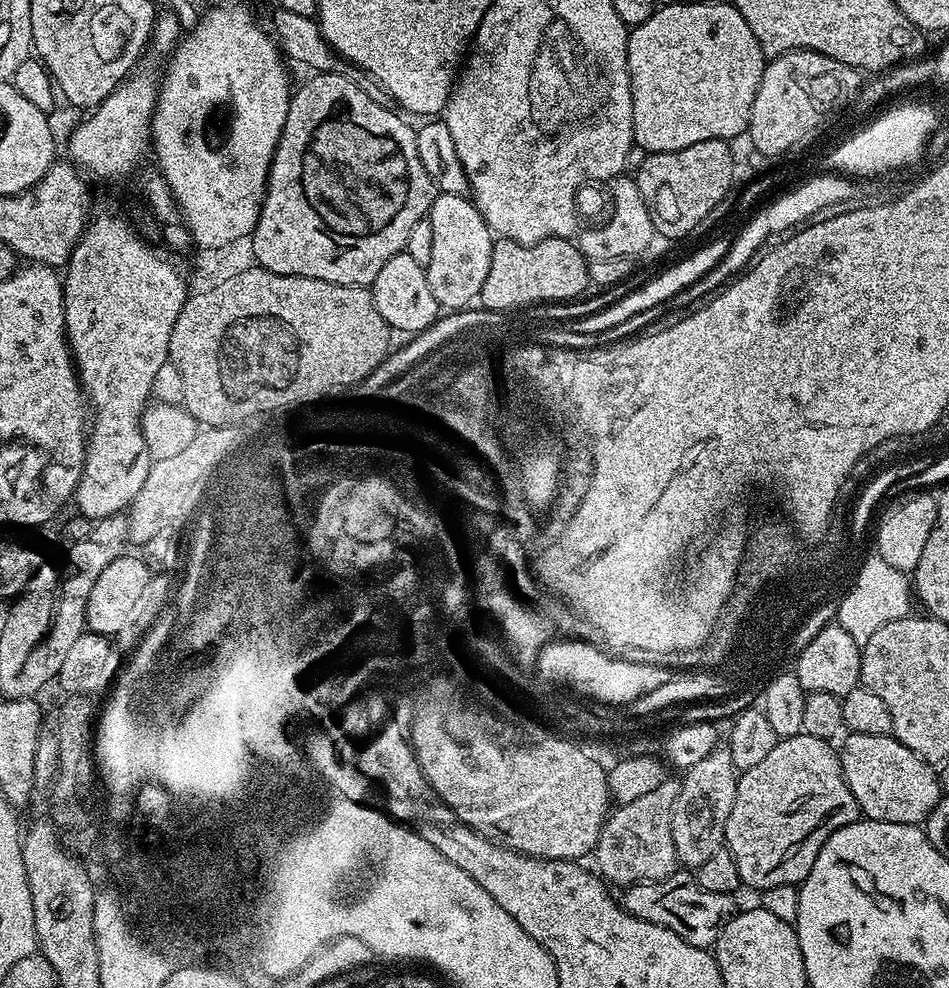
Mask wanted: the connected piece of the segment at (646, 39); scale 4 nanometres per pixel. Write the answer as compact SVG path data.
M732 3L657 7L646 22L631 29L627 42L635 145L645 153L662 153L686 149L695 142L729 141L742 136L750 122L754 94L758 94L765 63L766 57L758 38L754 38L750 26L746 26L746 20Z

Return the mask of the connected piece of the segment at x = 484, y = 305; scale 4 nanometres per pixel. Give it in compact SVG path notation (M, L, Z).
M555 236L537 244L519 244L497 239L492 245L490 274L482 282L478 301L481 309L511 313L511 308L524 308L539 300L572 300L590 288L588 261L571 239Z

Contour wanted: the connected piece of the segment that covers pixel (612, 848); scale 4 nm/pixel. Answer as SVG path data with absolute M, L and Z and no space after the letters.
M666 778L658 790L650 790L650 794L634 798L634 802L619 805L609 815L594 849L595 867L605 881L619 886L643 884L650 880L664 880L677 871L672 812L676 809L679 793L680 780Z

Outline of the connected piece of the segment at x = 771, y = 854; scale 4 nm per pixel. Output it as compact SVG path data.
M805 734L785 736L777 739L774 750L770 750L758 766L750 766L750 770L739 773L734 807L730 809L730 818L726 818L724 847L730 850L734 866L738 866L741 885L754 890L756 880L782 863L792 849L799 846L802 838L826 818L831 808L837 809L840 800L848 800L849 792L844 792L846 778L842 774L840 757L837 749L831 746L827 740Z

